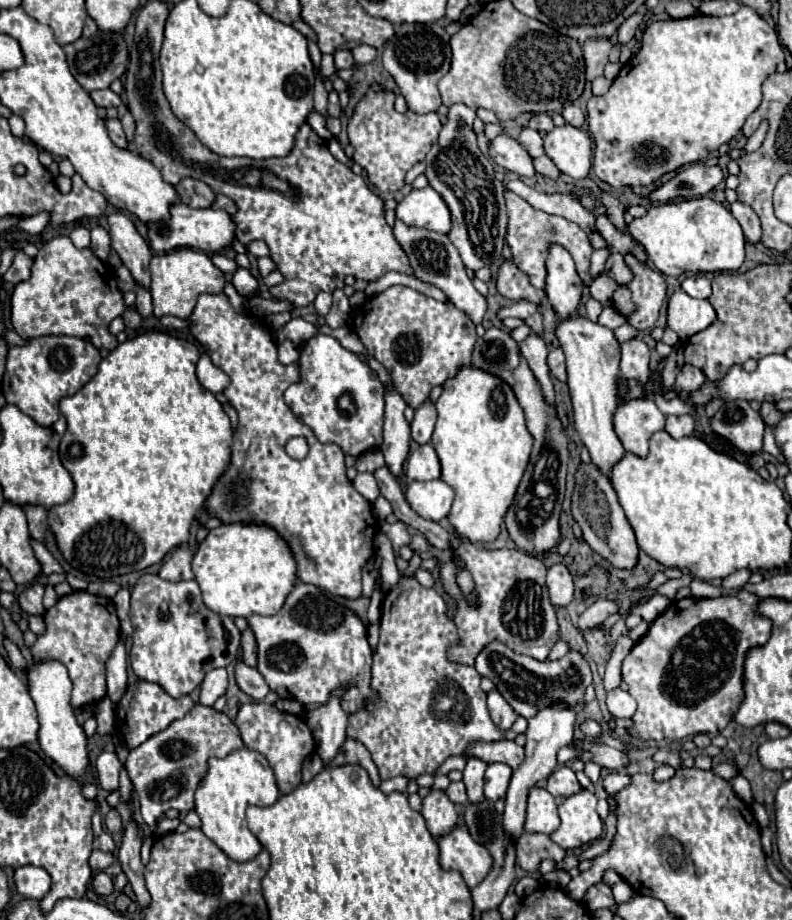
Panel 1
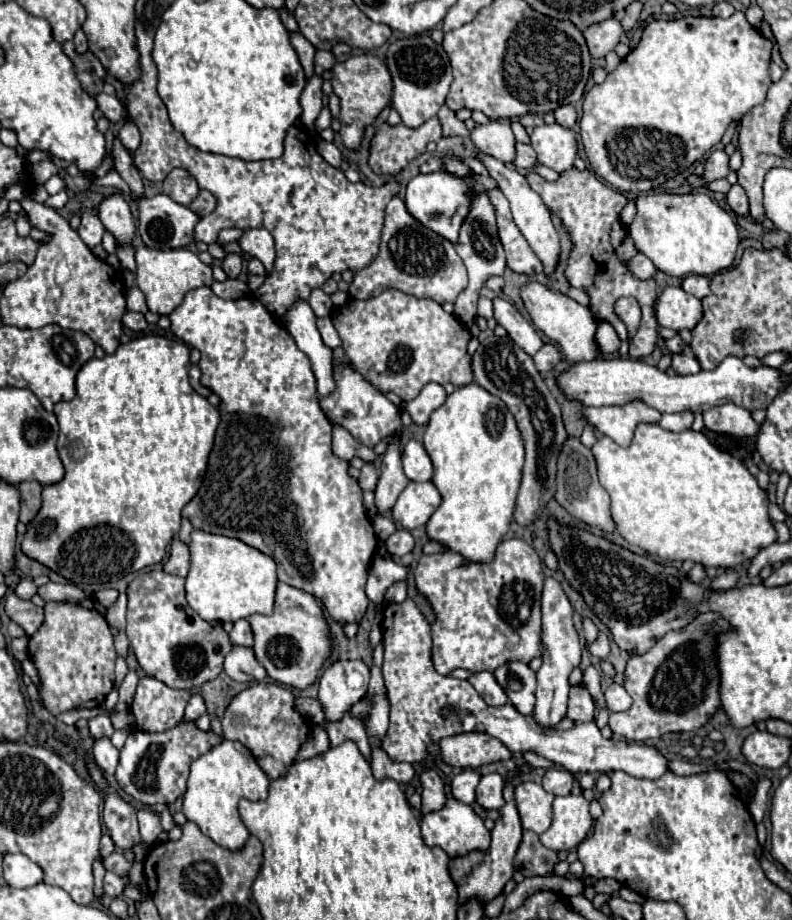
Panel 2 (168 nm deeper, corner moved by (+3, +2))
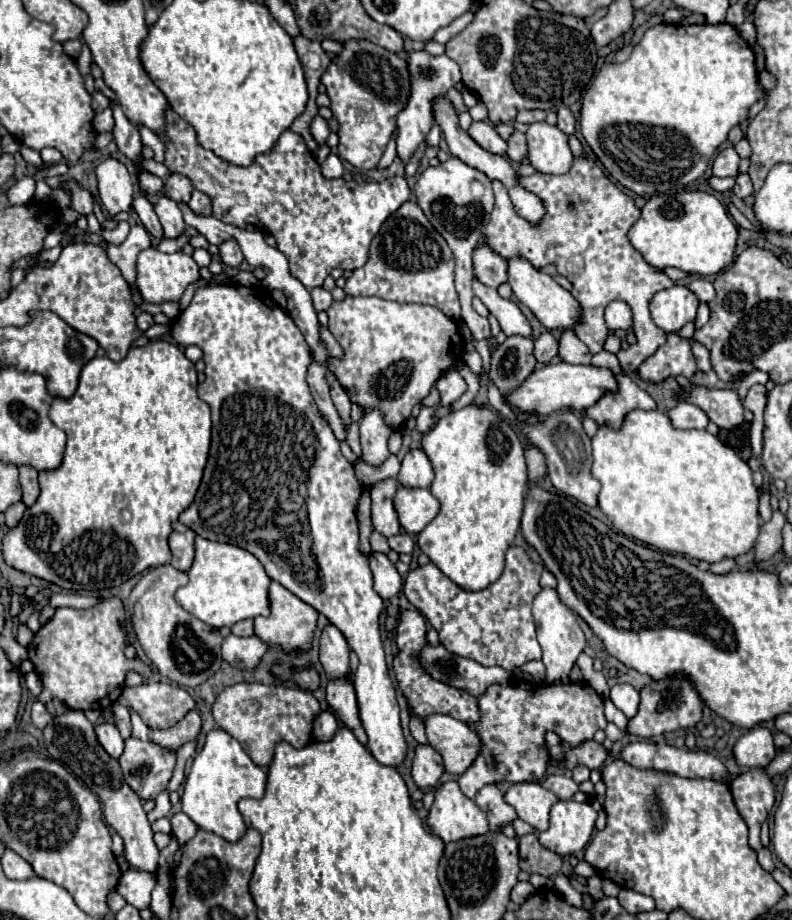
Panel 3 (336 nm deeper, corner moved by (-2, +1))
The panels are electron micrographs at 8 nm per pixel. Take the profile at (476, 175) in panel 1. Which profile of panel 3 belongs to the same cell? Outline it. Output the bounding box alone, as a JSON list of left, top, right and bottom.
[474,240,506,288]

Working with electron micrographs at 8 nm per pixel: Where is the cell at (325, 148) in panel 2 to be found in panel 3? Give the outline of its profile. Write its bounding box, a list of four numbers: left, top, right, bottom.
[320,154,344,180]

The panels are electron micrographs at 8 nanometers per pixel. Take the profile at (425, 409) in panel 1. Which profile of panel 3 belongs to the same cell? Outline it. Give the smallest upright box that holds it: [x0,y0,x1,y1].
[438,370,466,408]

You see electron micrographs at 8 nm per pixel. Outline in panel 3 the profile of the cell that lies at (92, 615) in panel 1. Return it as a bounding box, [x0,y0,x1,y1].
[28,596,148,710]

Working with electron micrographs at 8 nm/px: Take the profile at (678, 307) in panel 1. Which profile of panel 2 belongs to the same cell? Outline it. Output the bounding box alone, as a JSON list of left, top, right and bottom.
[657,287,703,331]

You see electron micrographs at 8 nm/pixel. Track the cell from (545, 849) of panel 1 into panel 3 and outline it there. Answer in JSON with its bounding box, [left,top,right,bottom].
[518,834,562,876]

